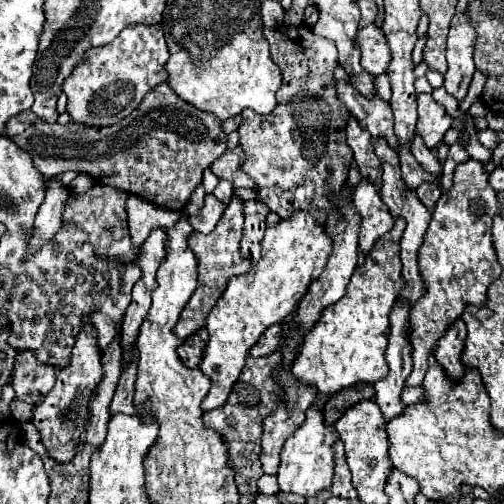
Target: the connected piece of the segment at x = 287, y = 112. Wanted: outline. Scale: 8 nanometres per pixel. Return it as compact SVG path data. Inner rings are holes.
M308 24L300 26L300 44L276 28L266 28L264 36L270 44L272 60L282 68L284 82L278 90L278 106L272 114L260 116L252 110L242 112L238 134L240 146L246 152L244 172L254 180L258 200L280 218L290 218L296 210L306 210L316 222L324 224L326 214L334 210L330 194L342 190L352 164L352 150L344 134L350 112L344 102L336 98L338 94L332 80L334 68L338 66L338 50L334 42L312 34ZM298 92L300 100L292 100Z

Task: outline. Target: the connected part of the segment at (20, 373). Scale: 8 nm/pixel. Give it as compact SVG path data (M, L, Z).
M18 352L16 364L12 372L12 388L16 398L28 404L40 404L44 394L52 390L56 384L56 370L52 366L44 366L36 362L36 354Z

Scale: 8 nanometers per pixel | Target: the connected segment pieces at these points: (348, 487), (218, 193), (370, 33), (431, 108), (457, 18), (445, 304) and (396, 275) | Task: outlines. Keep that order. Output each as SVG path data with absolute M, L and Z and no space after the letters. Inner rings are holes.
M338 440L334 444L334 454L336 454L336 474L334 474L334 482L330 486L330 492L338 498L356 498L356 490L350 482L350 470L346 464L346 456L344 456L344 444L342 440Z
M220 180L212 194L214 194L218 200L222 200L222 202L230 202L230 198L232 198L232 184L230 184L228 180Z
M370 24L360 30L358 44L362 50L362 66L374 76L384 74L390 62L390 50L384 32L376 24Z
M432 94L418 96L418 132L424 138L428 148L436 148L448 128L452 126L452 118L444 110L442 104L434 102Z
M456 12L448 32L446 44L446 58L448 58L448 72L444 74L444 88L456 100L464 100L468 94L468 84L476 70L474 66L474 44L476 44L476 30L470 24L466 12Z
M472 158L468 162L462 162L454 172L454 184L450 192L440 196L432 212L432 222L420 248L420 274L426 282L428 292L412 306L410 312L410 344L414 350L414 368L410 378L406 380L408 386L422 386L424 374L428 370L428 358L434 354L434 350L434 358L444 368L448 378L460 378L460 374L464 372L460 356L466 338L466 324L460 316L464 314L468 304L480 306L486 302L490 282L496 280L502 272L492 244L492 218L498 212L498 202L494 188L488 184L488 176L490 174L486 172L482 162ZM436 338L440 338L438 348Z
M398 218L394 228L382 236L376 244L376 248L366 256L366 264L358 266L350 278L350 284L346 288L346 294L334 304L328 306L322 312L320 322L306 334L304 344L300 348L300 354L294 360L292 374L300 382L312 382L316 384L320 394L336 394L342 388L354 386L356 382L376 382L388 374L386 364L386 346L388 346L388 330L390 330L390 310L396 298L400 296L400 290L406 286L402 278L402 264L400 264L400 238L404 234L404 218Z

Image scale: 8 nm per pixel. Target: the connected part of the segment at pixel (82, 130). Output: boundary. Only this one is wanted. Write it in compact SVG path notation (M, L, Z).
M168 82L148 92L130 116L106 128L76 122L66 126L58 122L48 124L28 110L8 122L6 136L34 158L34 166L46 178L76 170L100 184L136 194L154 206L176 212L186 208L194 188L202 182L202 172L226 152L222 122L214 114L200 112L178 98Z

